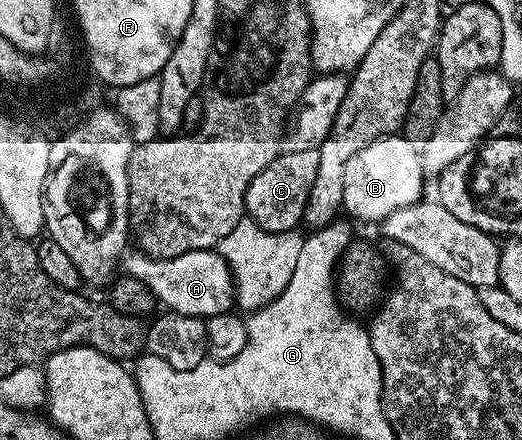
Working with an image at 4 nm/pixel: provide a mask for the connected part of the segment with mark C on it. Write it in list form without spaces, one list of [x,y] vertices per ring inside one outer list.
[[[319,149],[280,152],[248,186],[245,194],[246,214],[265,232],[294,230],[304,218],[306,202],[318,171]]]

